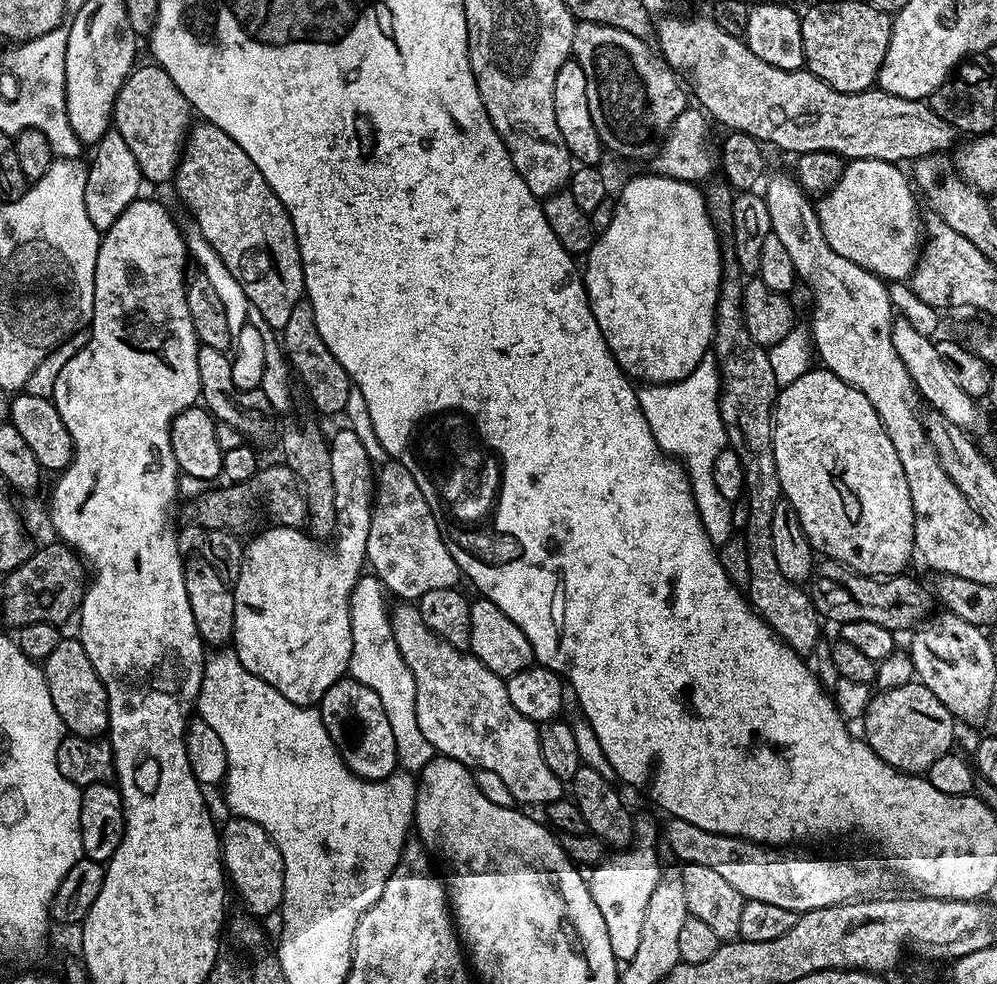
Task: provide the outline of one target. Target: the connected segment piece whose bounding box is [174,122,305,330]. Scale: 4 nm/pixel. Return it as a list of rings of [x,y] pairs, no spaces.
[[[207,122],[193,123],[186,136],[180,163],[176,166],[175,184],[181,202],[189,208],[185,209],[201,226],[207,242],[234,274],[247,298],[254,302],[271,328],[280,330],[286,326],[295,304],[305,295],[302,258],[288,211],[282,206],[278,194],[270,190],[266,178],[262,178],[262,170],[250,162],[250,154],[246,154],[226,130]]]

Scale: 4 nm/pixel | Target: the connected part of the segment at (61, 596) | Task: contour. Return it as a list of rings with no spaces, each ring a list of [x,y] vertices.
[[[55,542],[45,548],[37,547],[31,558],[22,566],[18,566],[13,572],[7,573],[4,580],[4,620],[13,624],[16,630],[24,628],[28,624],[55,624],[64,626],[68,619],[77,615],[80,603],[84,597],[86,587],[86,565],[77,553],[73,552],[67,544]]]

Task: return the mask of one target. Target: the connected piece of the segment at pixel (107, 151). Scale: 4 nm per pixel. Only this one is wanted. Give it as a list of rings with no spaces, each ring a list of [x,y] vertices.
[[[110,128],[103,134],[101,140],[95,144],[93,152],[94,156],[89,161],[87,176],[84,179],[86,216],[96,229],[105,232],[117,221],[126,206],[139,199],[144,179],[130,146],[123,141],[122,134],[115,128]]]

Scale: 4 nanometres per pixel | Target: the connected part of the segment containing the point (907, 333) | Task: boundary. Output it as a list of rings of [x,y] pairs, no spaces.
[[[896,318],[892,322],[892,341],[894,350],[898,350],[898,358],[902,358],[902,366],[906,366],[921,401],[928,404],[931,411],[942,414],[950,422],[954,422],[954,426],[965,430],[973,430],[972,428],[979,426],[981,405],[954,383],[954,377],[947,372],[942,358],[938,358],[938,350],[929,337],[918,334],[918,331],[910,326],[910,322]]]

